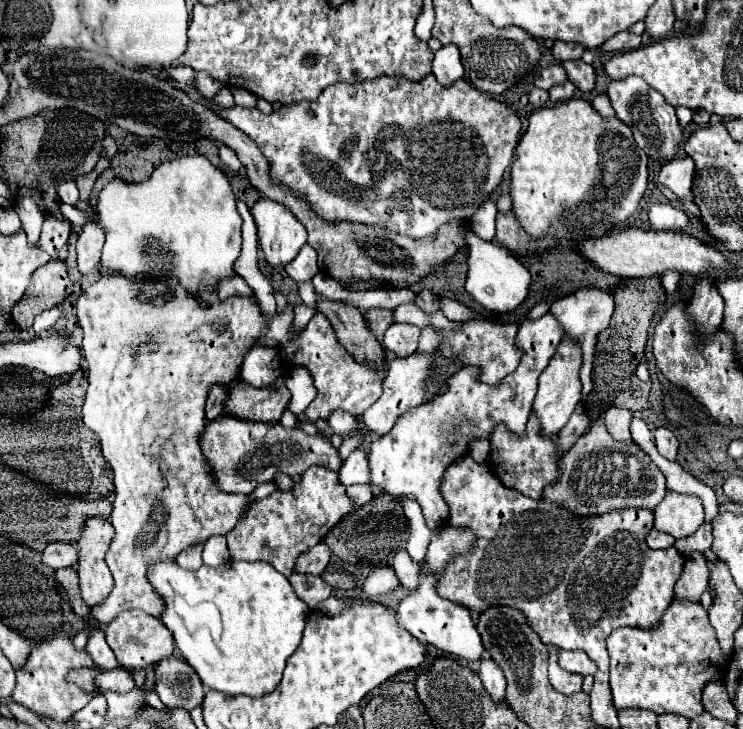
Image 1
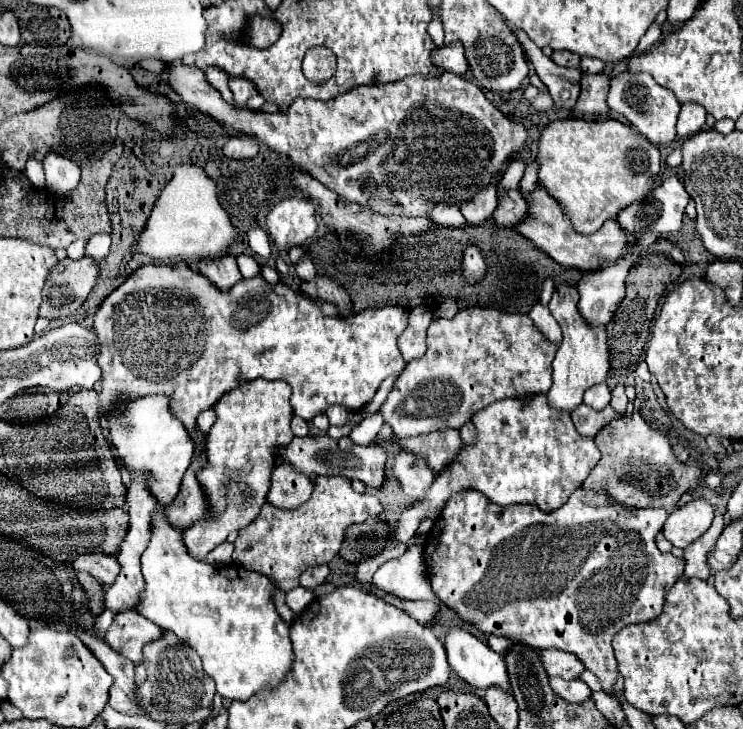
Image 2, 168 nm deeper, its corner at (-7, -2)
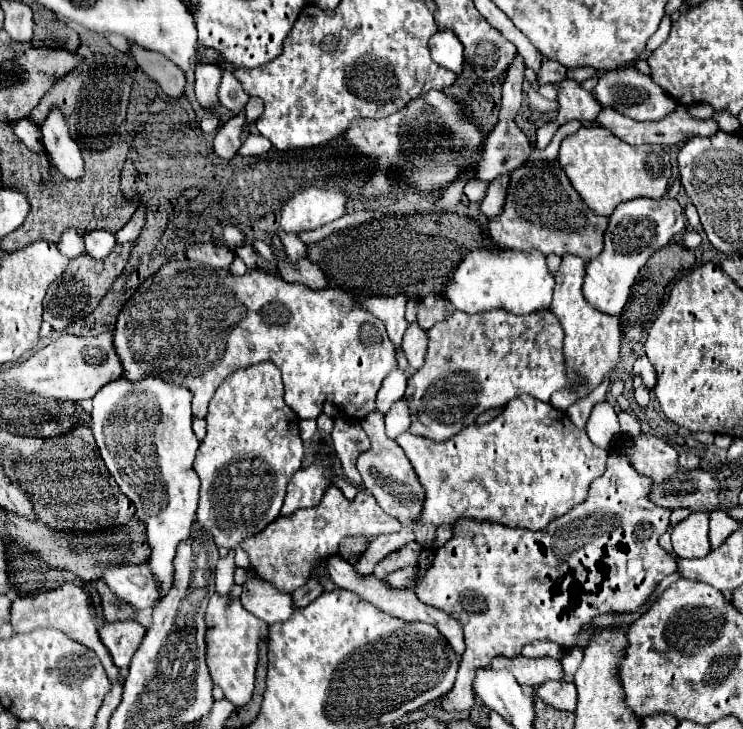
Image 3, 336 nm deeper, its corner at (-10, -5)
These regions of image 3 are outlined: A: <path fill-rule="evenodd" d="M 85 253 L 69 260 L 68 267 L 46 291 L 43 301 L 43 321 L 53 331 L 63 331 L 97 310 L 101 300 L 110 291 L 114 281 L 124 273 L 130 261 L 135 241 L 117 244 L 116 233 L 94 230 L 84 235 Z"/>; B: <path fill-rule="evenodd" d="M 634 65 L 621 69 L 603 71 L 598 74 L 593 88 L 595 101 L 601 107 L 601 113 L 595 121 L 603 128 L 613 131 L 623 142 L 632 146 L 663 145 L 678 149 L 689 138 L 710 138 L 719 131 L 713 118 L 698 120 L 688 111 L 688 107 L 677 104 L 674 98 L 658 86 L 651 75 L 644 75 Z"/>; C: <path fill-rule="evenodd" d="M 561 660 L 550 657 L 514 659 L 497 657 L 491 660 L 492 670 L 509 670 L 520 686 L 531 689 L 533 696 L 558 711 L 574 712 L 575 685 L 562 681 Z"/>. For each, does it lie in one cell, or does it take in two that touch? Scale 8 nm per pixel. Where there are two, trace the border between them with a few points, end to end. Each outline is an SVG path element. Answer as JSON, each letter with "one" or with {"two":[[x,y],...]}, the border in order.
{"A":{"two":[[117,245],[102,258],[92,257],[88,253],[84,253]]},"B":{"two":[[677,104],[661,119],[648,121],[628,117],[611,106],[601,107]]},"C":{"two":[[561,681],[549,679],[530,688]]}}

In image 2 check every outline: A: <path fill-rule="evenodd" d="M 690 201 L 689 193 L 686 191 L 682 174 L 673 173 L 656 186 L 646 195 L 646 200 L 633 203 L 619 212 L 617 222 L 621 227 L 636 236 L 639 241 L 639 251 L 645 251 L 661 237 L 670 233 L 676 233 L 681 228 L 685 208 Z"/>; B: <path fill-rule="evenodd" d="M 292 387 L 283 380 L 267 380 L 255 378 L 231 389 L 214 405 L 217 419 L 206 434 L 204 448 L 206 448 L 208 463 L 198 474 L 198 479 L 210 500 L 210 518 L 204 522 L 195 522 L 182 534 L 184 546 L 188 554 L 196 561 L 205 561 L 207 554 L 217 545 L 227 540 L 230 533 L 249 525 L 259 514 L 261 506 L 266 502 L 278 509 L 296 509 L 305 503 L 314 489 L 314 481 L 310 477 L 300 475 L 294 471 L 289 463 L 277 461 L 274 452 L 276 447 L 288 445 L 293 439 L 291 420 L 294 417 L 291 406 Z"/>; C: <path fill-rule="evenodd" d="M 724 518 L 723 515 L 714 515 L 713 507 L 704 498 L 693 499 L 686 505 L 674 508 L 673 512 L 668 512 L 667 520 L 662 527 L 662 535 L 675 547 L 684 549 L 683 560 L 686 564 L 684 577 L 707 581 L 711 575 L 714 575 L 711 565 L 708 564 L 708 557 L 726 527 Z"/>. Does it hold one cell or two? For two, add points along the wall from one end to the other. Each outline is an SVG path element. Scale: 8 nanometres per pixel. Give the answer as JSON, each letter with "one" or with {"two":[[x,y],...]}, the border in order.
{"A":"one","B":{"two":[[277,461],[271,469],[269,486],[265,495],[266,501]]},"C":{"two":[[714,515],[704,533],[691,542],[684,550]]}}

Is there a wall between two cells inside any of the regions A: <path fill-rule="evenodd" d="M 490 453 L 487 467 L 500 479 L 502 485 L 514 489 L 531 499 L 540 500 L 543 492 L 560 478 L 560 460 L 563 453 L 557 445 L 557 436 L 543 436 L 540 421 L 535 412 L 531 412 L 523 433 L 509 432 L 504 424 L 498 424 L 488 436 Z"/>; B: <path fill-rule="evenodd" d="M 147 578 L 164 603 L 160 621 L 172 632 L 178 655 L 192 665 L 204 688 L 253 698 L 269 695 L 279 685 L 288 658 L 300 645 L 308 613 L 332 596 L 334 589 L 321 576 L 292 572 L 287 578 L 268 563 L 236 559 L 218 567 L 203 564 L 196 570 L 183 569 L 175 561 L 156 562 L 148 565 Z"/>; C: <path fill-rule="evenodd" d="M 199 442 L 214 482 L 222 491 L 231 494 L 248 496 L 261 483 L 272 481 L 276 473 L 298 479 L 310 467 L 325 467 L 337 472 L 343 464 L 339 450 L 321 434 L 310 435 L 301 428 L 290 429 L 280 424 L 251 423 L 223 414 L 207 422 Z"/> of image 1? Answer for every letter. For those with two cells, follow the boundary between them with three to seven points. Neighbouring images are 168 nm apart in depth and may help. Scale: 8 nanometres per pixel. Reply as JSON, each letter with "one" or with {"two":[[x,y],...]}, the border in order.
{"A":"one","B":{"two":[[288,578],[287,581],[295,594],[311,609]]},"C":"one"}

